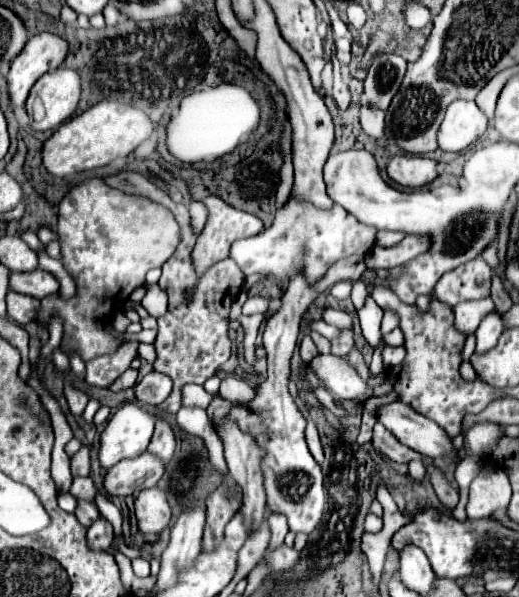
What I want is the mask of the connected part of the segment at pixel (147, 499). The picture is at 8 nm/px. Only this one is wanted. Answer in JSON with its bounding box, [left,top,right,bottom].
[135,487,171,541]

